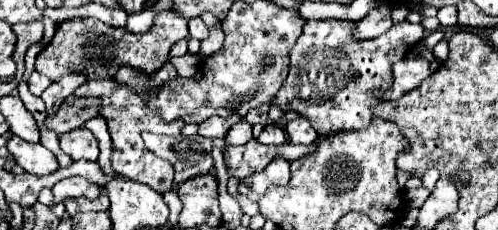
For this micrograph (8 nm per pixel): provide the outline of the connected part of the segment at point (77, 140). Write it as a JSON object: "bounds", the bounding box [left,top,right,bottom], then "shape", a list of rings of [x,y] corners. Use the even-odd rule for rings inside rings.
{"bounds":[60,127,98,161],"shape":[[[78,127],[70,133],[62,133],[60,147],[74,161],[78,161],[78,159],[96,161],[98,159],[98,141],[86,127]]]}

